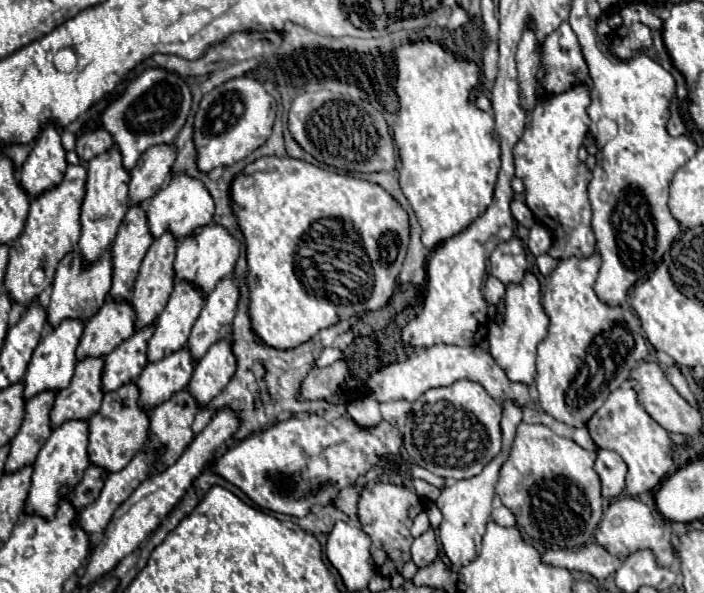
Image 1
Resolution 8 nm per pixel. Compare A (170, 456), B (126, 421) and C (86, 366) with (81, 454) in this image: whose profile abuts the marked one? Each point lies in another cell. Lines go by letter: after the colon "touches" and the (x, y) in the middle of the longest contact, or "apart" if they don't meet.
A: apart
B: touches (88, 443)
C: touches (71, 419)

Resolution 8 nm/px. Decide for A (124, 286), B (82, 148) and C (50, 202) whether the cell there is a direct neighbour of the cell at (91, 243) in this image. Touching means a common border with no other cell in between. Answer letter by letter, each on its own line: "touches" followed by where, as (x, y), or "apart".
A: touches (120, 224)
B: touches (99, 153)
C: touches (81, 205)

